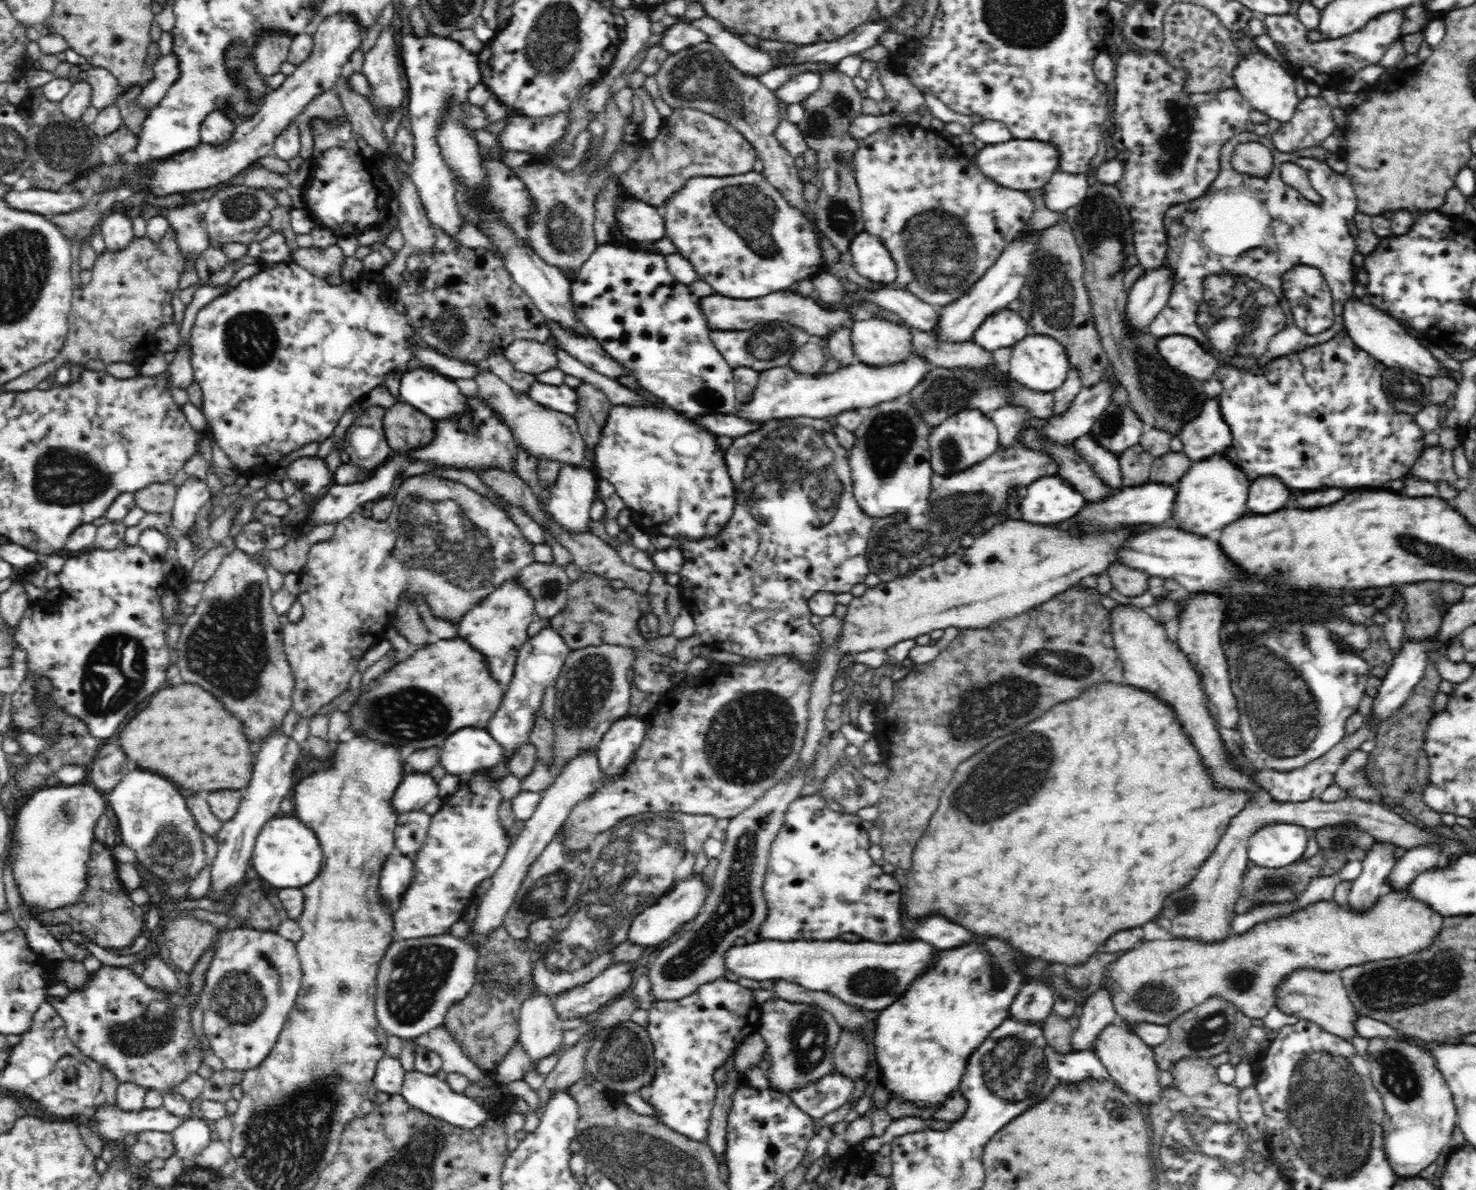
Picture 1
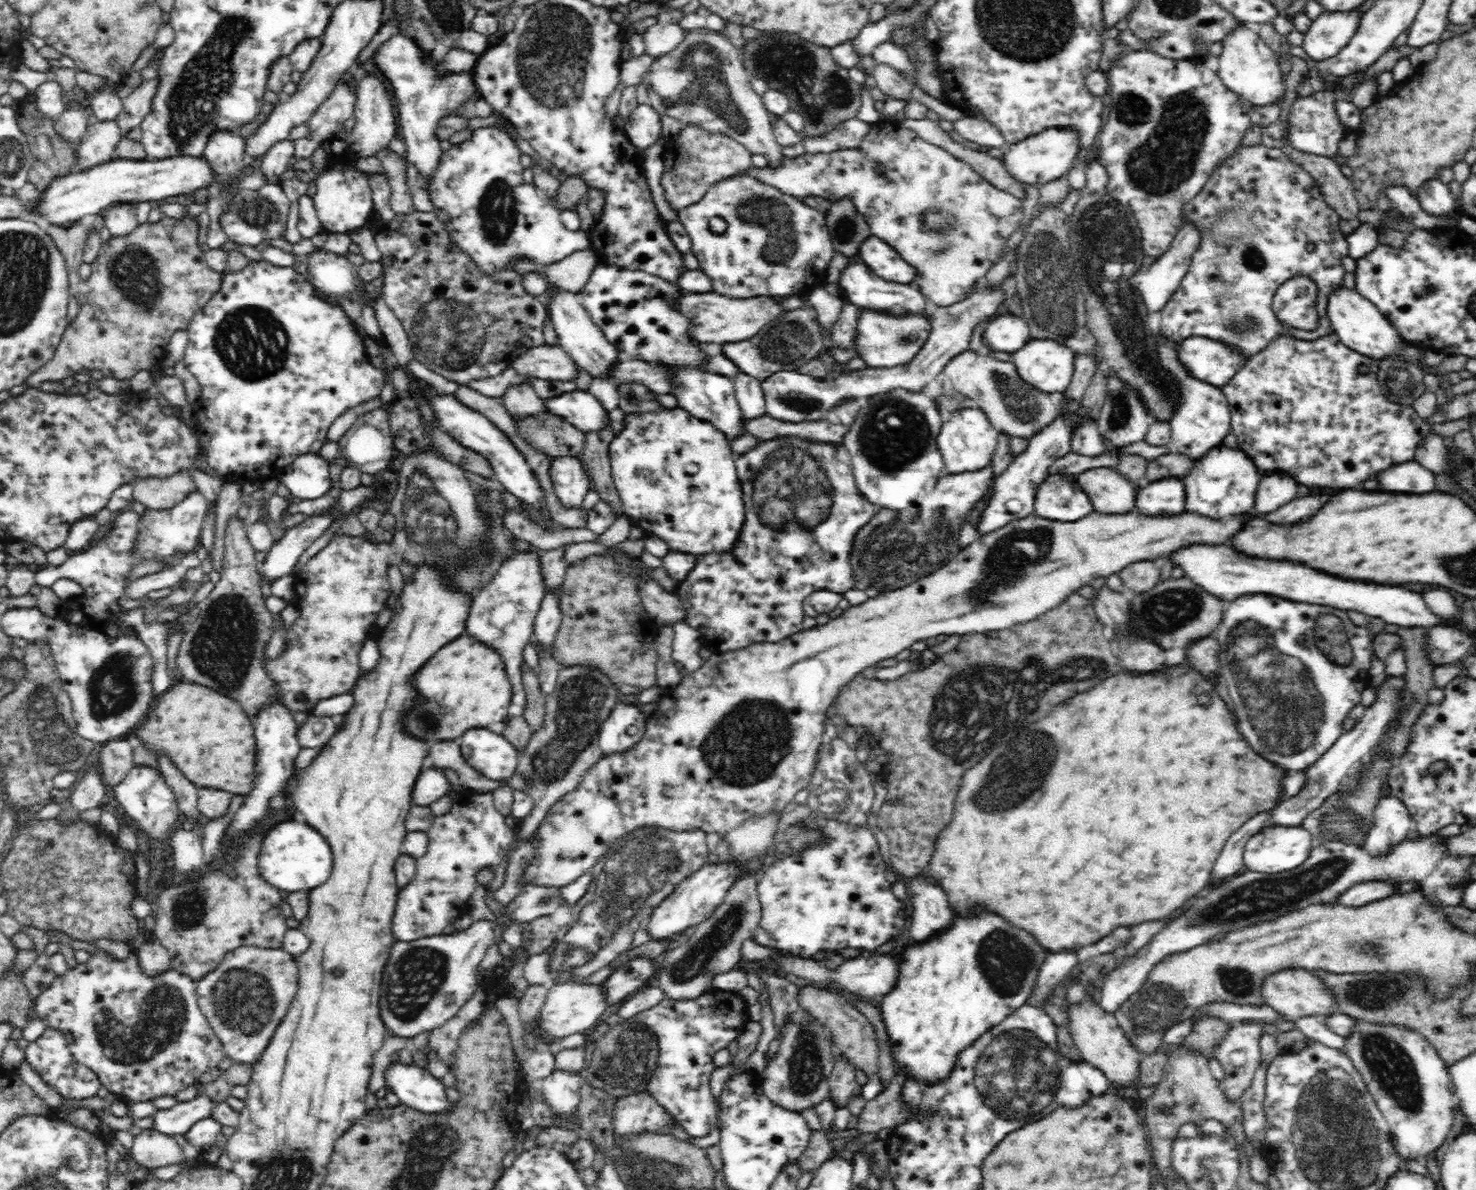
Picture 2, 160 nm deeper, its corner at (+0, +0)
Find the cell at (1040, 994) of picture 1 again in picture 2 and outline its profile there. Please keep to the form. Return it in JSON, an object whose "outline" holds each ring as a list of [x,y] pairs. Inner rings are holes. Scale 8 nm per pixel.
{"outline":[[[1054,952],[1054,956],[1048,954],[1046,962],[1040,966],[1037,973],[1038,980],[1030,1004],[1042,1007],[1044,1000],[1054,992],[1056,985],[1060,983],[1074,969],[1080,960],[1076,952]]]}

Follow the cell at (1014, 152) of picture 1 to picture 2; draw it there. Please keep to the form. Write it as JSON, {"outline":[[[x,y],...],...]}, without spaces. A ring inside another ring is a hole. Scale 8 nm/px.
{"outline":[[[1053,128],[1042,131],[1038,135],[1030,135],[1025,140],[1018,141],[1010,146],[1010,152],[1004,156],[1006,171],[1017,181],[1042,186],[1065,176],[1078,154],[1078,138],[1073,130],[1058,130]]]}

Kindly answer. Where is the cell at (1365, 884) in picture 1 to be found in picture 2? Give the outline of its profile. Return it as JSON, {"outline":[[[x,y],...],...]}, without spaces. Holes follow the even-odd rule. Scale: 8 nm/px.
{"outline":[[[1389,793],[1376,804],[1374,823],[1362,846],[1372,856],[1386,854],[1408,836],[1410,817],[1408,807]]]}

